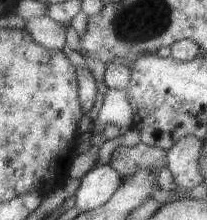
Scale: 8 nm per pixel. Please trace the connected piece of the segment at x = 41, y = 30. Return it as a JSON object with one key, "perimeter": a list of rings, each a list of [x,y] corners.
{"perimeter":[[[44,16],[25,19],[24,28],[37,44],[45,48],[62,50],[65,48],[65,28],[63,24]]]}

